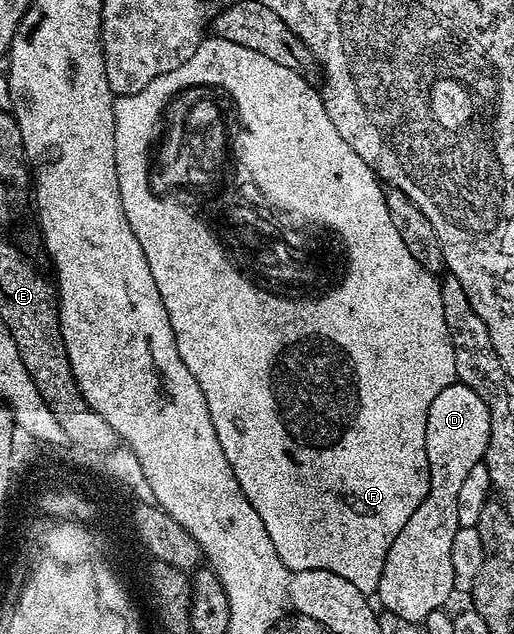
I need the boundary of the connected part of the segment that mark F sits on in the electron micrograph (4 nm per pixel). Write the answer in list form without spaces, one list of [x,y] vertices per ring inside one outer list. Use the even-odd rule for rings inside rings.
[[[215,35],[207,36],[196,47],[192,59],[180,63],[176,71],[168,71],[144,91],[136,91],[136,95],[117,98],[114,102],[114,175],[116,188],[120,191],[122,214],[128,219],[130,235],[144,247],[146,269],[152,271],[154,291],[160,295],[162,308],[168,311],[172,339],[176,343],[178,357],[184,359],[186,372],[192,374],[194,381],[200,383],[202,403],[208,407],[210,427],[216,433],[218,445],[224,449],[224,459],[228,468],[234,472],[234,483],[240,487],[243,498],[256,511],[258,524],[264,527],[266,539],[272,543],[274,556],[280,559],[284,567],[296,573],[334,573],[338,580],[352,583],[356,591],[364,595],[377,594],[381,571],[384,569],[385,556],[388,555],[396,535],[402,531],[409,516],[416,511],[425,496],[428,495],[429,465],[425,457],[425,421],[429,404],[440,391],[456,381],[454,376],[454,352],[448,335],[448,327],[444,323],[444,311],[440,299],[440,281],[430,273],[412,255],[408,255],[408,247],[400,240],[396,227],[392,227],[392,219],[388,219],[386,194],[379,178],[340,139],[340,131],[332,127],[332,119],[328,119],[326,108],[322,106],[321,96],[310,90],[311,82],[302,74],[288,67],[274,63],[257,51],[240,47],[237,43]],[[198,83],[198,105],[202,103],[218,103],[218,127],[222,137],[236,137],[234,149],[222,149],[222,159],[216,171],[206,173],[204,165],[198,169],[198,179],[192,175],[170,175],[170,181],[184,183],[146,183],[145,160],[146,145],[154,129],[158,109],[166,109],[166,99],[178,87],[196,89]],[[232,203],[238,207],[256,205],[270,207],[278,205],[296,221],[315,221],[334,226],[338,233],[332,235],[322,263],[314,263],[314,269],[304,269],[290,253],[284,253],[276,263],[266,263],[258,255],[254,261],[242,267],[240,259],[228,259],[220,250],[220,233],[228,231],[228,219],[232,217]]]

